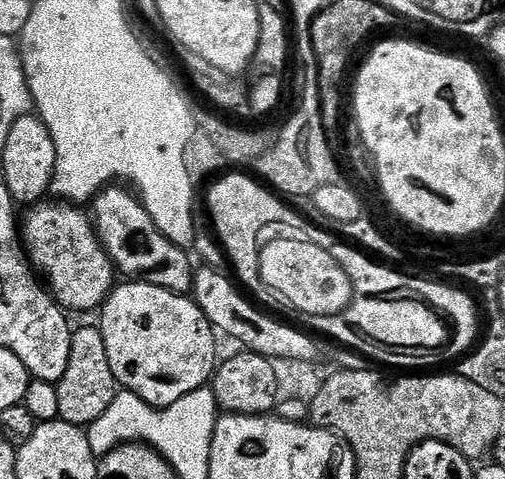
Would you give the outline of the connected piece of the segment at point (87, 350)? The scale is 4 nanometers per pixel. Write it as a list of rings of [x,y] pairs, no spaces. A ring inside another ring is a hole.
[[[96,325],[76,327],[73,330],[71,340],[71,356],[67,364],[67,372],[62,376],[61,381],[56,383],[59,394],[59,419],[63,422],[70,422],[72,426],[88,428],[93,421],[105,410],[105,406],[117,394],[119,383],[111,372],[111,364],[107,360],[107,348],[103,348],[103,336]]]

